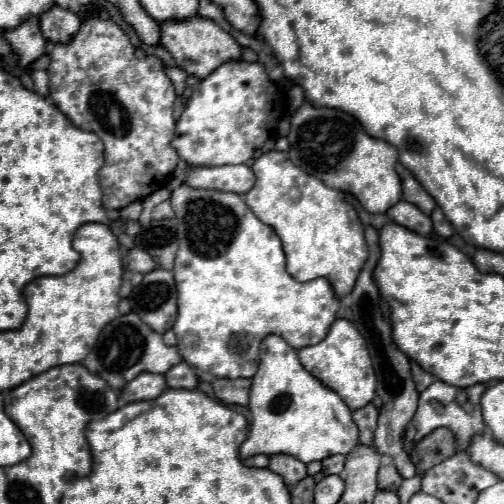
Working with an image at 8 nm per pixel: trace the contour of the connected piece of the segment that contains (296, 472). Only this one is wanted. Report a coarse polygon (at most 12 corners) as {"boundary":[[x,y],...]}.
{"boundary":[[272,456],[268,470],[280,474],[288,488],[308,476],[304,462]]}

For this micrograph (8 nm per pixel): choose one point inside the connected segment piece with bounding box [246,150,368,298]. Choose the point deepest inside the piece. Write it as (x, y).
(322, 237)

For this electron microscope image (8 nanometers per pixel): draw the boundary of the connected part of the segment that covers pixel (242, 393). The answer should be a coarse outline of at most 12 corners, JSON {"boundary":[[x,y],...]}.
{"boundary":[[222,378],[212,382],[226,404],[248,404],[252,380]]}

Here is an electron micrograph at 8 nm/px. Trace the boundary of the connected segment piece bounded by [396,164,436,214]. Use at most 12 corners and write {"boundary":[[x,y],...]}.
{"boundary":[[398,164],[404,200],[432,214],[436,202],[416,178]]}

